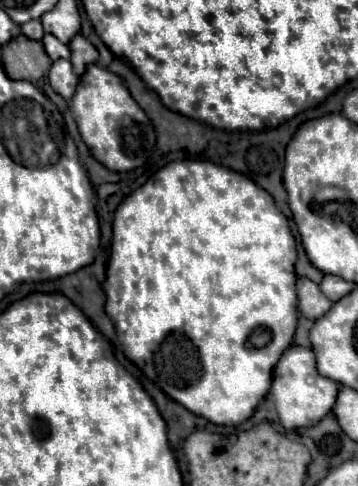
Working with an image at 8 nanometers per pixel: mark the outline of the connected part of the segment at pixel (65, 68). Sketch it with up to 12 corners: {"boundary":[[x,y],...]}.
{"boundary":[[54,61],[48,79],[52,89],[70,101],[78,75],[70,61]]}

